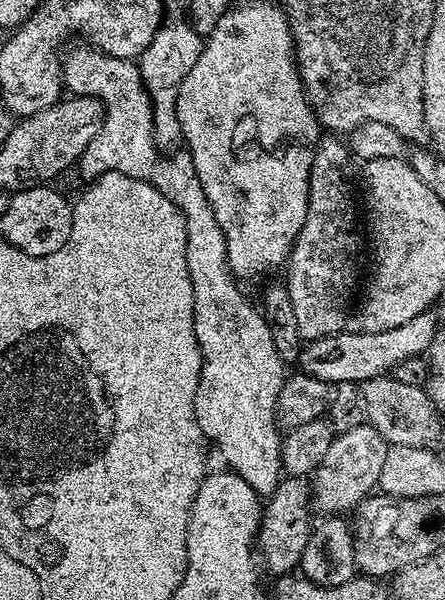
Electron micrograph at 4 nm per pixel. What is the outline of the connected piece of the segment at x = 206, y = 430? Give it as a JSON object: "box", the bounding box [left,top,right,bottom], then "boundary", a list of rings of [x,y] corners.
{"box":[61,47,288,499],"boundary":[[[86,47],[90,49],[70,49],[65,50],[64,56],[61,58],[62,63],[62,83],[63,86],[73,96],[76,97],[95,97],[100,99],[100,103],[106,112],[104,123],[100,127],[100,131],[96,135],[96,139],[92,139],[92,143],[88,143],[86,150],[82,152],[80,158],[80,166],[82,165],[82,173],[86,179],[98,177],[101,173],[123,173],[129,177],[136,177],[141,181],[147,181],[152,187],[156,187],[156,191],[160,191],[165,195],[170,202],[175,205],[178,210],[184,215],[186,220],[186,262],[188,263],[188,275],[192,279],[192,287],[194,288],[194,334],[196,335],[196,343],[200,349],[202,356],[202,370],[200,371],[200,379],[196,387],[196,395],[194,396],[194,410],[196,411],[196,419],[200,423],[200,431],[203,438],[211,446],[218,445],[218,449],[222,452],[222,457],[227,461],[229,468],[237,473],[240,479],[244,479],[244,483],[248,483],[248,487],[252,487],[252,491],[257,493],[259,498],[269,499],[276,491],[279,481],[284,476],[282,467],[282,439],[283,434],[278,433],[280,430],[279,422],[276,420],[278,411],[278,396],[282,390],[282,386],[288,380],[288,365],[281,361],[277,355],[276,346],[272,343],[272,334],[269,330],[268,323],[265,321],[263,314],[260,312],[259,306],[249,301],[244,294],[241,293],[239,282],[236,280],[233,273],[228,267],[228,259],[226,258],[226,244],[224,243],[224,233],[220,227],[220,223],[216,223],[216,219],[212,215],[212,207],[208,203],[208,199],[204,195],[204,189],[200,187],[200,181],[194,170],[194,164],[190,158],[189,152],[181,151],[182,153],[174,153],[171,157],[161,157],[159,146],[154,140],[154,105],[150,102],[150,92],[146,90],[146,85],[142,82],[142,76],[138,70],[137,64],[133,60],[124,57],[113,57],[110,53],[103,53],[97,47]]]}

